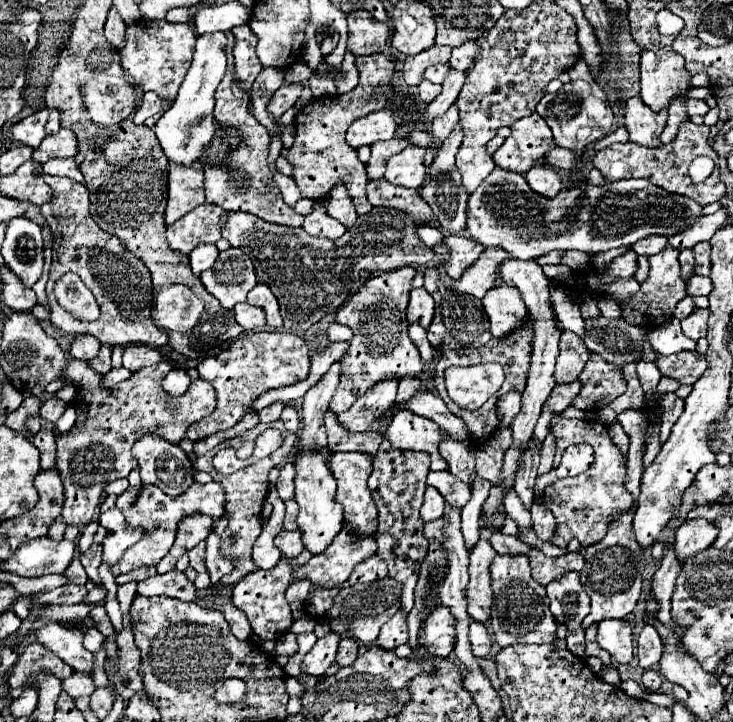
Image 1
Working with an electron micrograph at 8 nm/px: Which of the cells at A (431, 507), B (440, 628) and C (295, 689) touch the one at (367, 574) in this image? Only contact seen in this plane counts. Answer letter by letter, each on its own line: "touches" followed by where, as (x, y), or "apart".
A: apart
B: apart
C: apart

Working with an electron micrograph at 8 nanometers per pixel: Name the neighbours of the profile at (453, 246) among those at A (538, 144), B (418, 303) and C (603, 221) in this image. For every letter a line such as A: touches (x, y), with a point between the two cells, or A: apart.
A: apart
B: apart
C: touches (475, 240)

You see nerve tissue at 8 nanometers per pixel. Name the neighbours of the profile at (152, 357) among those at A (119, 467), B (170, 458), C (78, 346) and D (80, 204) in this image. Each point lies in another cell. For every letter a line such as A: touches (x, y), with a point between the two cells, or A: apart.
A: touches (148, 366)
B: apart
C: apart
D: touches (141, 344)

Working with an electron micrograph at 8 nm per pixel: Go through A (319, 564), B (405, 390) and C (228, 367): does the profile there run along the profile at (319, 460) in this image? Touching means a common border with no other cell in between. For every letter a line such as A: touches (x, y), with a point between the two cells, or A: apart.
A: touches (329, 543)
B: apart
C: apart

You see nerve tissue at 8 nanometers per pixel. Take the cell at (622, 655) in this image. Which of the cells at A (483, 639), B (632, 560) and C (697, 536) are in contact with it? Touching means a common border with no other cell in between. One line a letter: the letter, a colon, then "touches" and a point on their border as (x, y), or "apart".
A: apart
B: touches (612, 617)
C: apart

